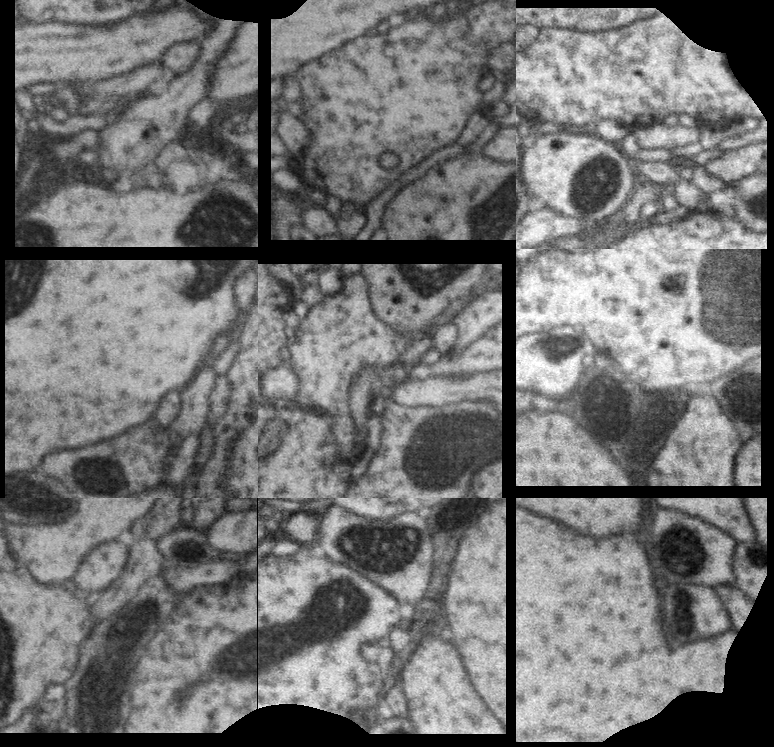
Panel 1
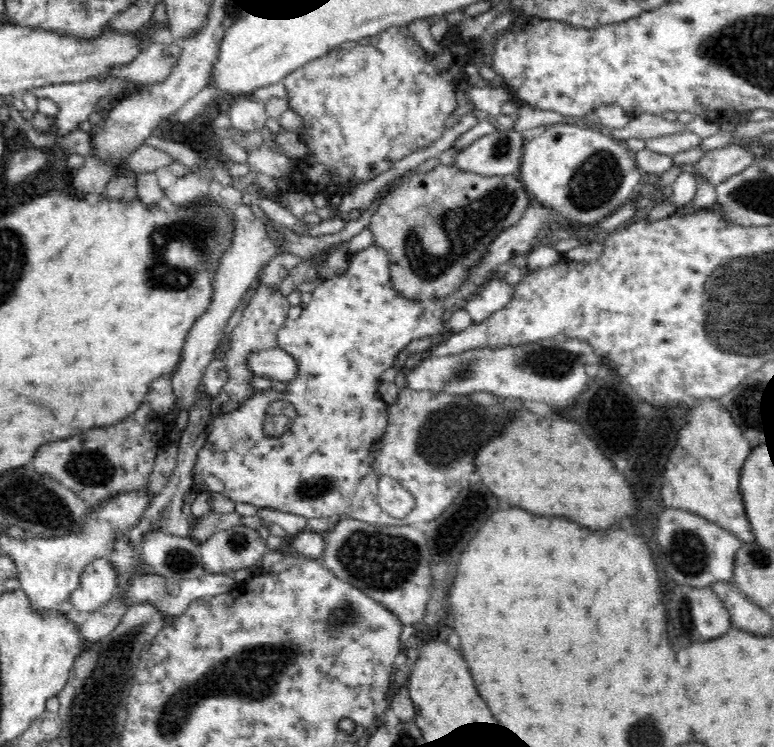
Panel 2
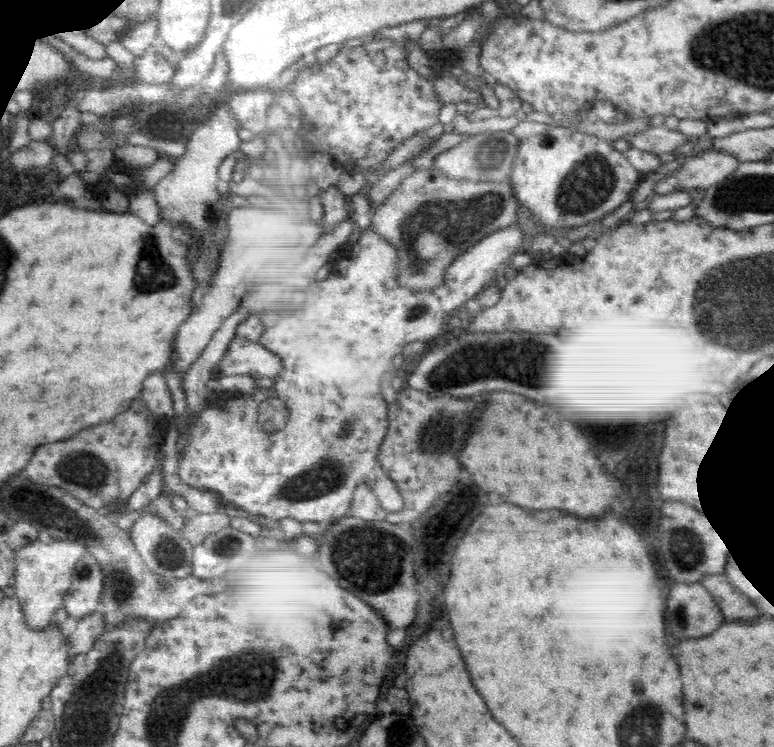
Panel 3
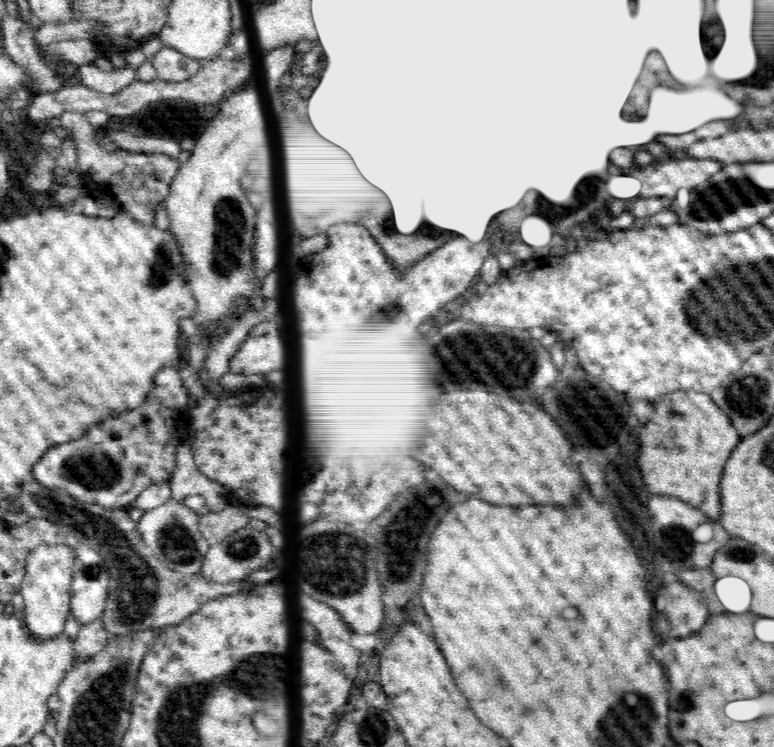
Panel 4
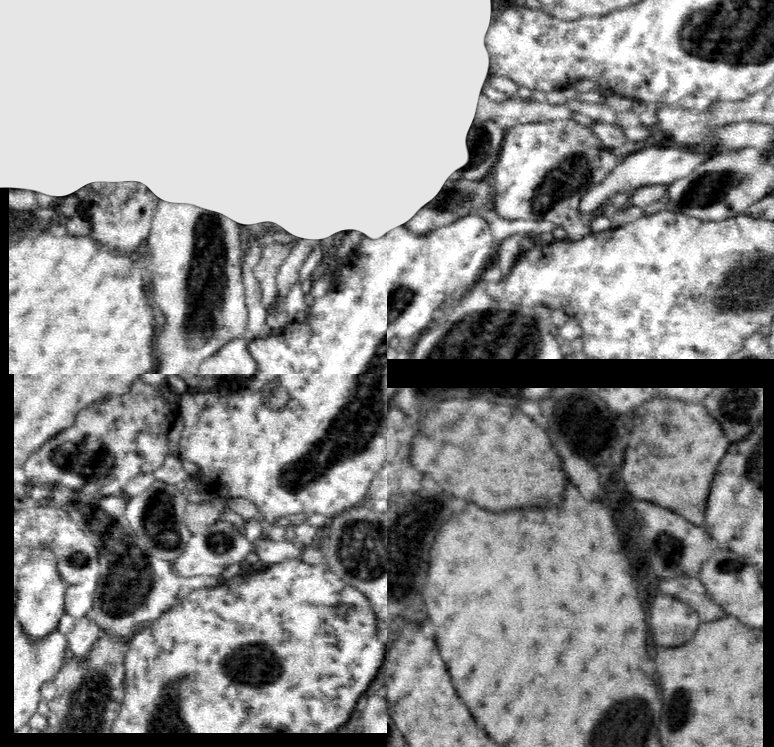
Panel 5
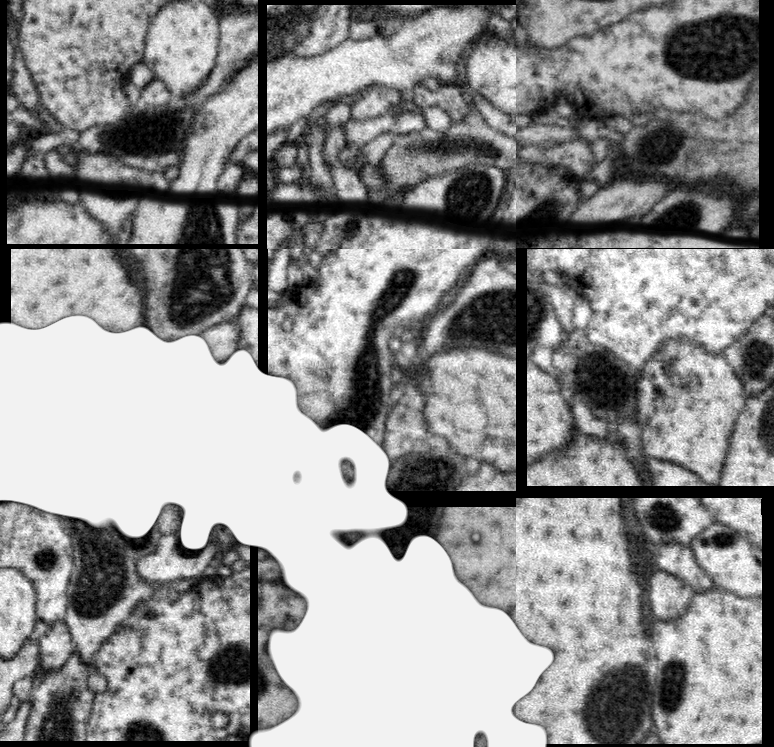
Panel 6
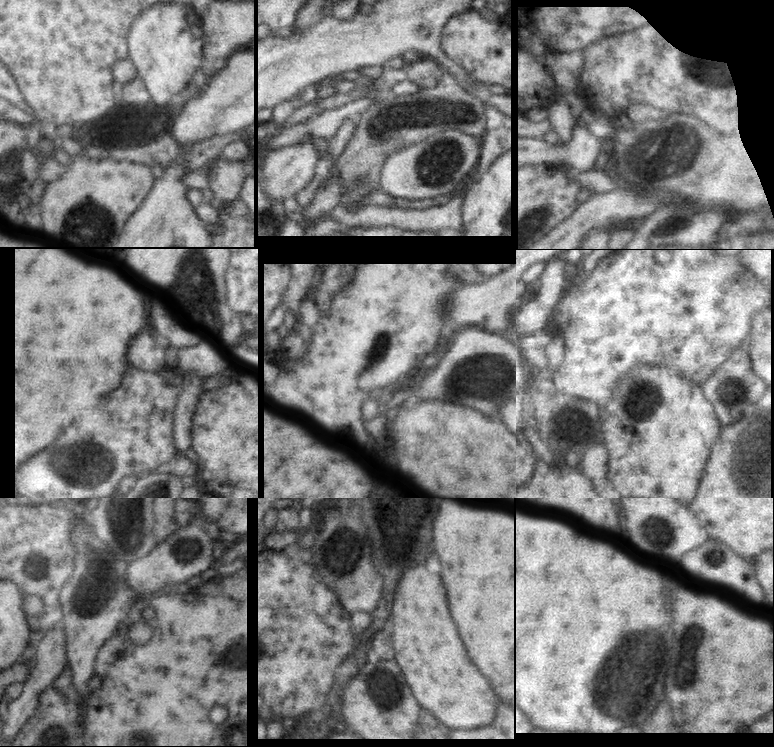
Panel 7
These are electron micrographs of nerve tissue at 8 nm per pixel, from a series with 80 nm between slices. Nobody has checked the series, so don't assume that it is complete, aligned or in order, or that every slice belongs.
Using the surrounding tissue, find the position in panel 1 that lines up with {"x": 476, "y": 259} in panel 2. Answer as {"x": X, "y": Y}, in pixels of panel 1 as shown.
{"x": 461, "y": 273}

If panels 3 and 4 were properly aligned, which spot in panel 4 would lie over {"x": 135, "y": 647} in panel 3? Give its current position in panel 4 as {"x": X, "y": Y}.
{"x": 153, "y": 645}

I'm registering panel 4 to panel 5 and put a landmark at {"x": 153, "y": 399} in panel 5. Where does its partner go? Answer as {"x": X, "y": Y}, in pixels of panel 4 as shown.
{"x": 160, "y": 411}

